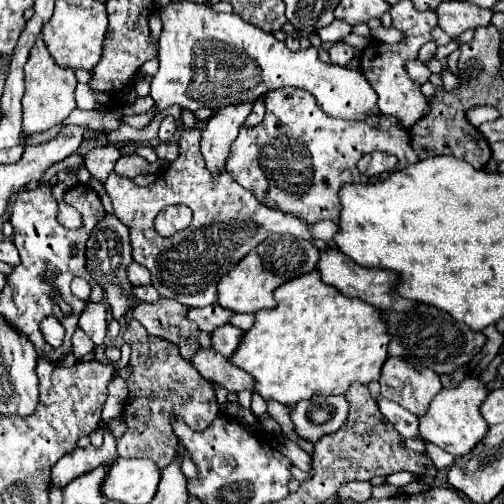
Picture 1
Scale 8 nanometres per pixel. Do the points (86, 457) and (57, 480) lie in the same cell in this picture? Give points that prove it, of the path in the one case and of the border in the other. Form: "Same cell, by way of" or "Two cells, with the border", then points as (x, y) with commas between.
Same cell, by way of (70, 467)

